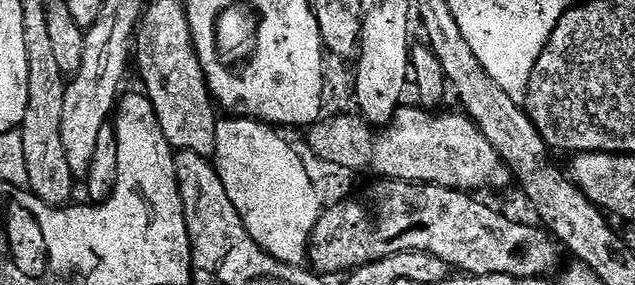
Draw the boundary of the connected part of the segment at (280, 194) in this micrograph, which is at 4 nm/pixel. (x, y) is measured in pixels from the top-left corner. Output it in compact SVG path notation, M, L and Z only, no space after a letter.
M255 117L221 118L216 124L214 166L250 237L270 257L292 267L308 257L308 242L322 210L302 161L275 126Z

